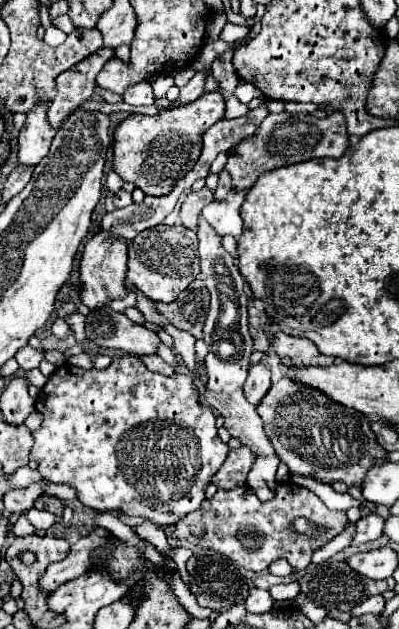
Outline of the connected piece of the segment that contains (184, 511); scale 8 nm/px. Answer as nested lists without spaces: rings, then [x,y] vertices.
[[[125,355],[119,359],[113,359],[111,365],[107,369],[81,369],[81,367],[73,367],[73,365],[63,365],[57,367],[55,373],[49,377],[49,381],[45,383],[43,391],[37,397],[35,403],[37,411],[43,413],[43,425],[33,431],[35,437],[35,445],[29,453],[29,459],[35,461],[39,467],[37,471],[43,475],[43,479],[51,479],[53,483],[69,483],[79,491],[79,499],[83,503],[89,503],[89,507],[97,509],[97,511],[121,511],[125,515],[135,515],[135,517],[147,517],[155,523],[161,525],[175,525],[177,521],[181,521],[185,515],[193,513],[195,509],[199,509],[199,505],[205,499],[205,489],[211,483],[213,475],[221,469],[221,465],[225,463],[227,455],[229,455],[229,445],[223,443],[217,435],[217,427],[215,427],[215,413],[211,407],[207,407],[201,401],[201,393],[195,385],[195,377],[193,375],[171,375],[171,377],[163,377],[159,373],[149,371],[143,361],[135,355]]]

